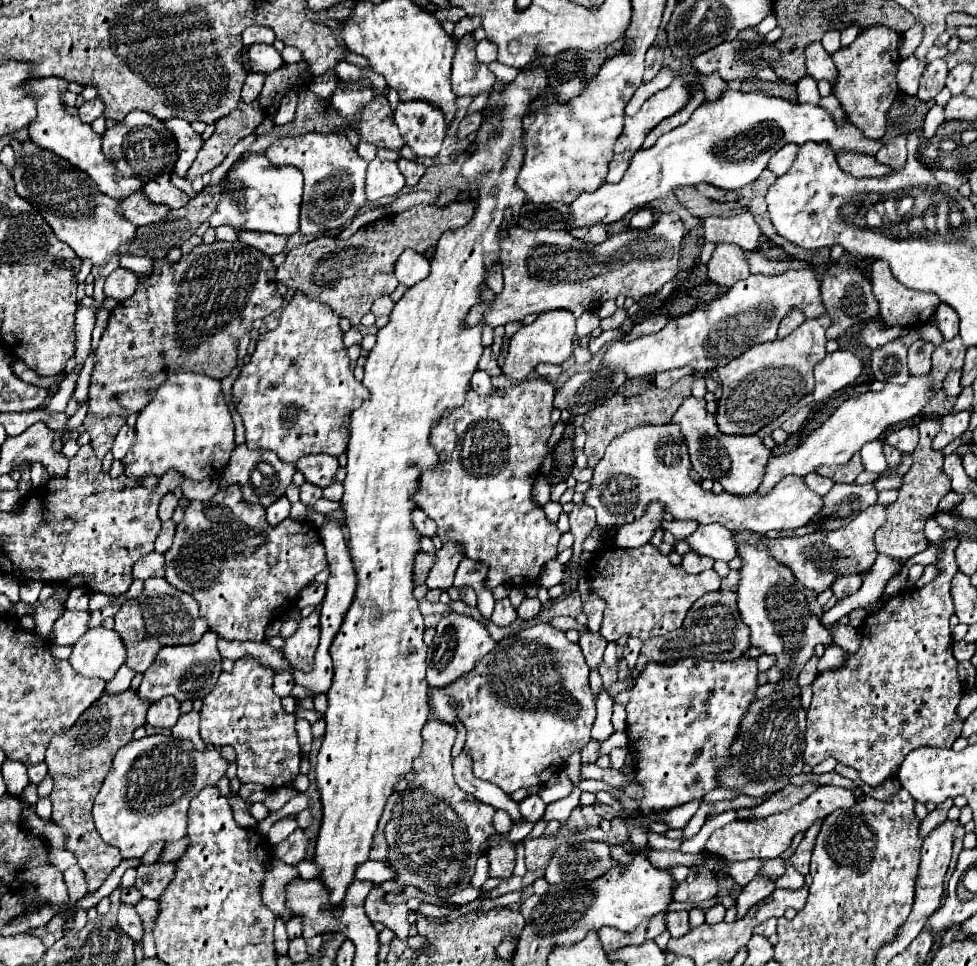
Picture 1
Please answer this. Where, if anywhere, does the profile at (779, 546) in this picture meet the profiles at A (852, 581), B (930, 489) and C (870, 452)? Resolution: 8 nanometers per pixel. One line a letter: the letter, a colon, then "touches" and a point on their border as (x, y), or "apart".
A: touches (845, 575)
B: touches (878, 530)
C: apart

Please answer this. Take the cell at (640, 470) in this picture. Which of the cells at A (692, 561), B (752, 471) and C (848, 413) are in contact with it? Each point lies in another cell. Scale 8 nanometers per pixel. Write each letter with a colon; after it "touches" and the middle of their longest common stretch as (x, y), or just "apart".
A: apart
B: touches (683, 440)
C: touches (778, 483)

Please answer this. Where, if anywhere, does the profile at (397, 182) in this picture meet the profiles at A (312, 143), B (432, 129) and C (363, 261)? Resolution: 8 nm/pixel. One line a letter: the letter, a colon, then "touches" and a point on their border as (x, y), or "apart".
A: touches (365, 184)
B: apart
C: apart

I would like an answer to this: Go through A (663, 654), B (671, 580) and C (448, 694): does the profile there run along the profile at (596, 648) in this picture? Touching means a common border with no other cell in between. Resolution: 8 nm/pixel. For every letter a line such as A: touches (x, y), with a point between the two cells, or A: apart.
A: apart
B: touches (603, 636)
C: touches (583, 655)

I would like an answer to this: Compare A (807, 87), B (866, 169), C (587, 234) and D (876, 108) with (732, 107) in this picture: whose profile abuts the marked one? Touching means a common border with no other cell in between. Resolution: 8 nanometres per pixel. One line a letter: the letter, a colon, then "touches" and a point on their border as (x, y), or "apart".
A: touches (808, 103)
B: touches (856, 153)
C: touches (589, 225)
D: touches (862, 131)

